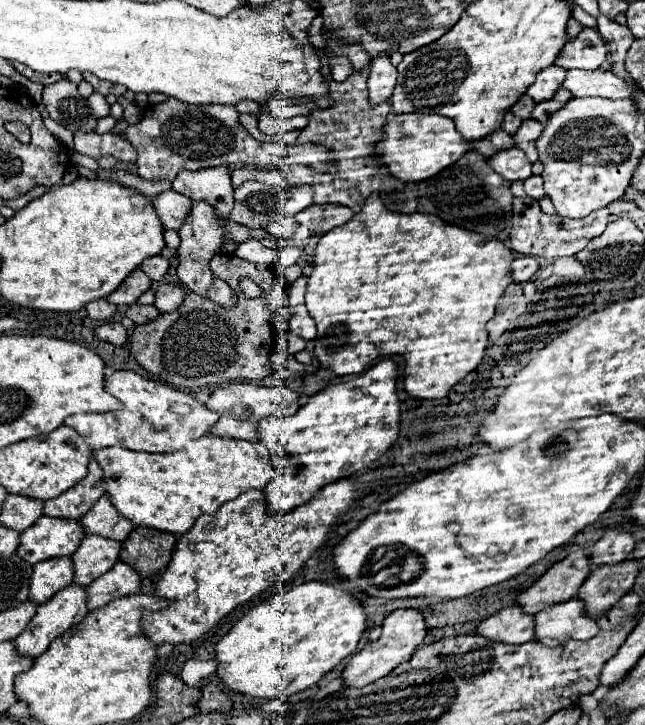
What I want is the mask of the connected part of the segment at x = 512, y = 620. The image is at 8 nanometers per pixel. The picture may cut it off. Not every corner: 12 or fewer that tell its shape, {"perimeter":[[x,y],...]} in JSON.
{"perimeter":[[518,604],[478,626],[478,634],[504,644],[534,638],[534,614]]}

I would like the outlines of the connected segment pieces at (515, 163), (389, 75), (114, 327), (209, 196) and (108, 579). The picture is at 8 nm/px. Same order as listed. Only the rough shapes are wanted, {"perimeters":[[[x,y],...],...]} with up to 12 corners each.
{"perimeters":[[[518,148],[488,158],[510,182],[532,176],[532,164]],[[390,54],[370,62],[370,102],[380,104],[392,96],[396,66]],[[106,322],[96,328],[104,342],[122,346],[126,328],[120,322]],[[228,168],[184,170],[172,188],[208,200],[222,216],[234,204]],[[118,562],[88,584],[94,610],[140,592],[142,578]]]}

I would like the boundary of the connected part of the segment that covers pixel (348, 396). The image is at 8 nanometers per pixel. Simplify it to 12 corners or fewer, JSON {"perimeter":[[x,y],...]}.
{"perimeter":[[376,362],[260,420],[292,462],[266,484],[292,512],[400,434],[398,364]]}

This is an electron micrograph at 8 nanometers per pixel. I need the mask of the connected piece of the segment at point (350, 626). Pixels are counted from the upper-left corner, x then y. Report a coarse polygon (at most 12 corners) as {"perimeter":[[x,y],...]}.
{"perimeter":[[310,580],[216,644],[252,698],[292,696],[356,650],[366,612]]}

